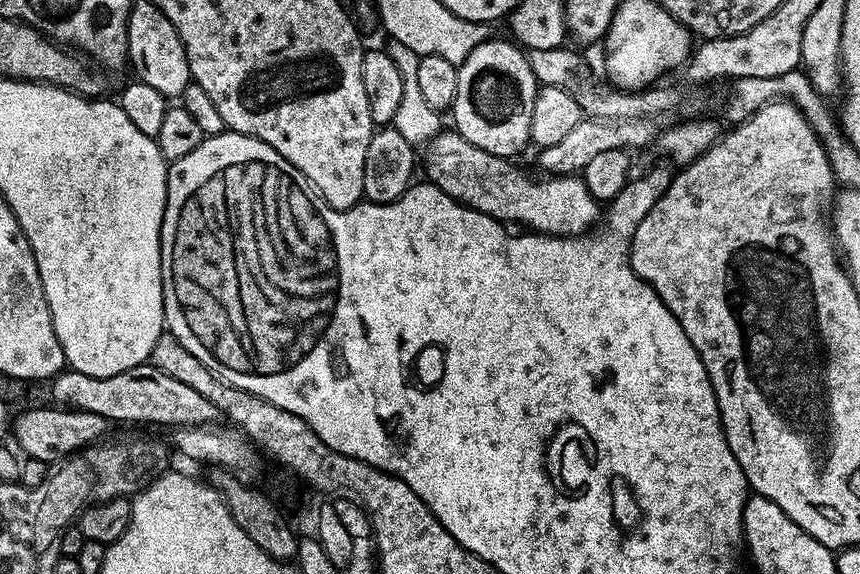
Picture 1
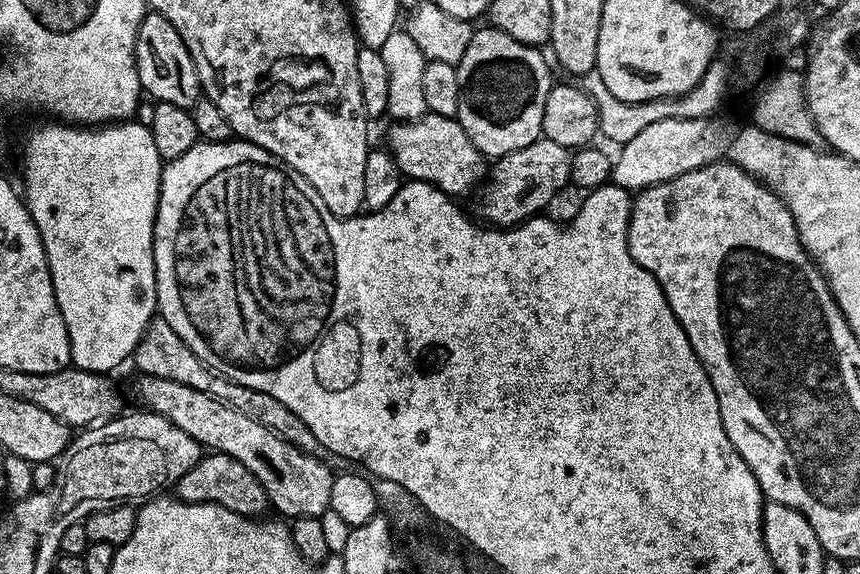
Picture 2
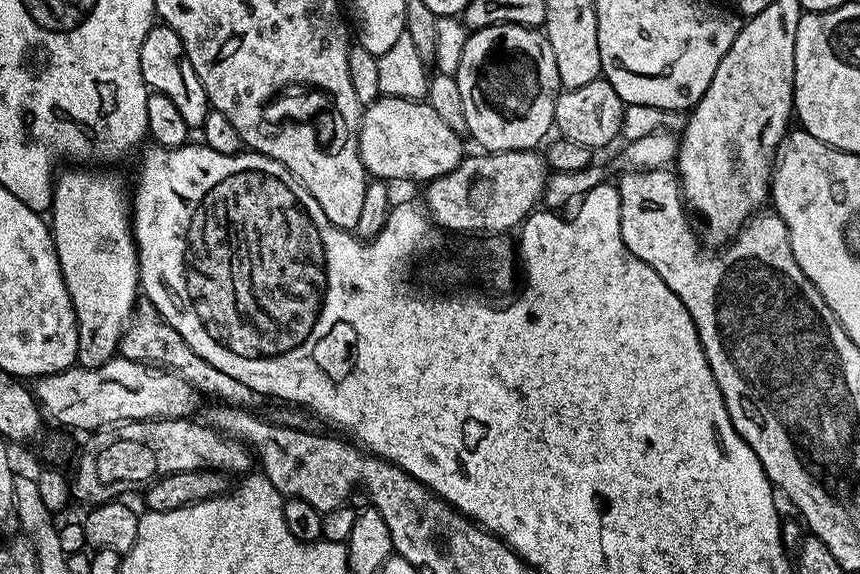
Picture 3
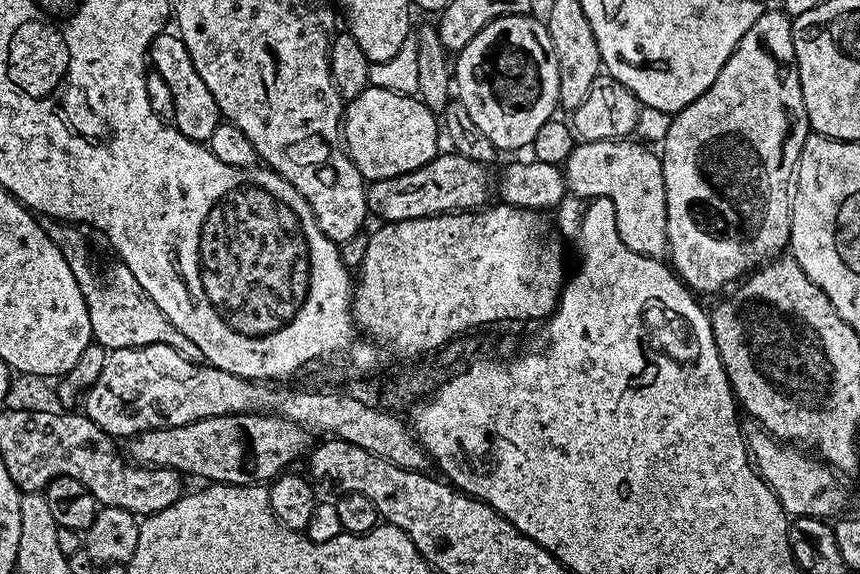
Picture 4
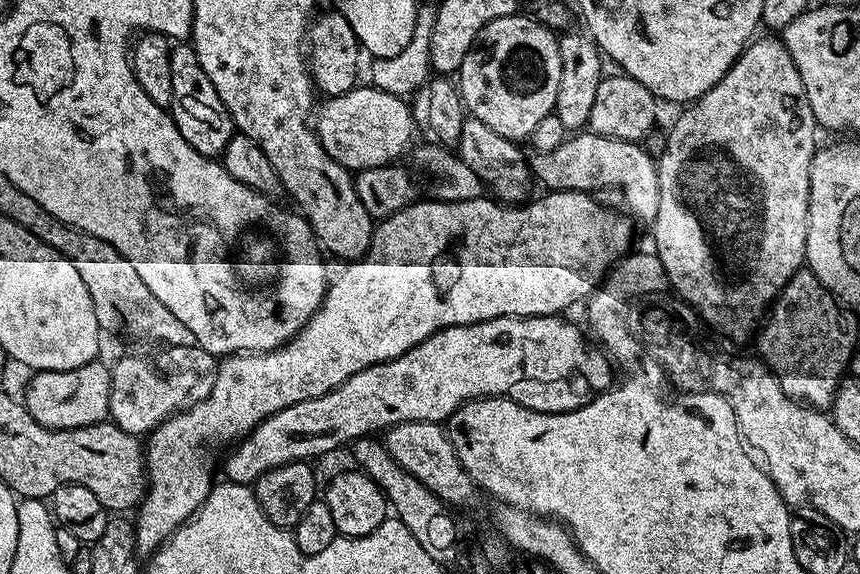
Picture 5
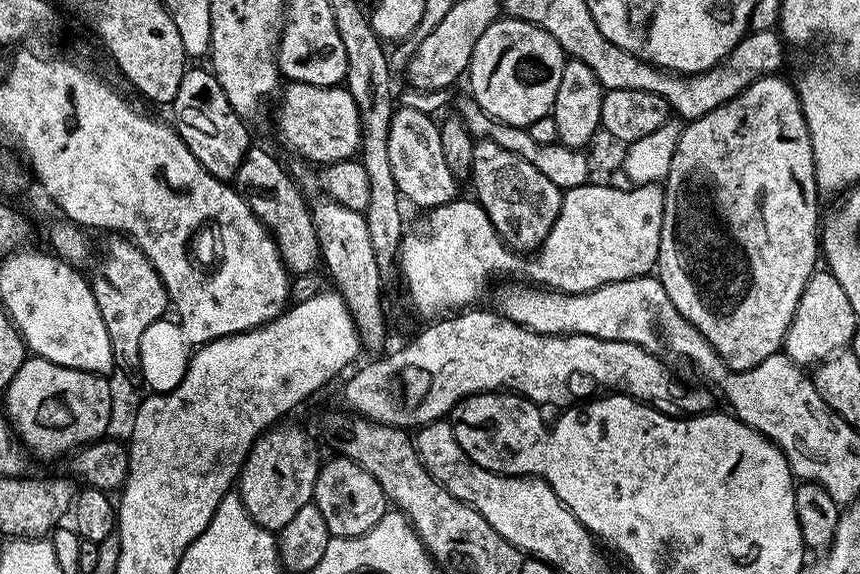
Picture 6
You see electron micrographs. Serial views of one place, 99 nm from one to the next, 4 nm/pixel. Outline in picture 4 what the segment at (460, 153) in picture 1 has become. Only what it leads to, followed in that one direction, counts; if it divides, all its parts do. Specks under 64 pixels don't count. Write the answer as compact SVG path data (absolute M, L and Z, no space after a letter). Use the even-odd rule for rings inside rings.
M369 86L358 94L358 98L347 101L342 121L342 143L365 181L394 178L398 174L418 170L418 166L426 166L426 162L433 160L441 151L440 140L442 144L442 128L437 113L430 111L415 95Z

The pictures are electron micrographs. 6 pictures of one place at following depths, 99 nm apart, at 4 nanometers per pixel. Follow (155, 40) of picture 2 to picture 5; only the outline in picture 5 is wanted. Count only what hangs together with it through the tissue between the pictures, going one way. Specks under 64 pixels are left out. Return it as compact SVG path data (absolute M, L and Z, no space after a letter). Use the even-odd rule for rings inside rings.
M180 42L172 48L170 54L170 74L172 75L172 103L170 115L176 129L186 138L198 154L205 158L216 158L234 135L232 116L226 110L222 98L218 98L218 90L214 90L214 82L206 78L206 70L198 62L198 54L192 49L191 43Z

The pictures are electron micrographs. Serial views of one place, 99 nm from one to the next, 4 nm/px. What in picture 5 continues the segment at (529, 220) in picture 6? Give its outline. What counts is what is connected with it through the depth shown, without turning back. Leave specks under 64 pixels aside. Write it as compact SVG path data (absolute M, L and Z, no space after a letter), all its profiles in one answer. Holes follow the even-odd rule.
M465 119L460 134L460 140L454 146L462 162L478 174L478 178L484 184L485 189L497 201L508 206L516 206L529 199L532 184L534 185L532 170L526 156L519 152L517 141L502 138L502 134L494 134L486 122Z

